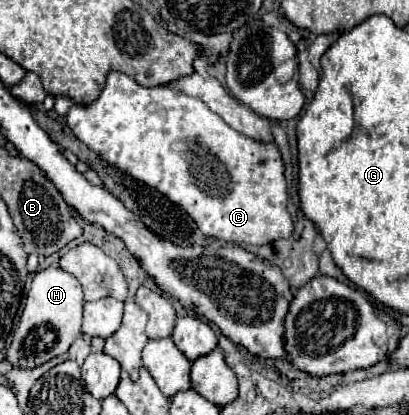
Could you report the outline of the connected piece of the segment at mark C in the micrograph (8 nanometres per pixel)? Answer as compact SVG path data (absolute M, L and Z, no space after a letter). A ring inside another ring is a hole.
M110 72L108 78L106 78L106 86L102 90L102 94L90 104L90 106L80 106L80 104L74 104L66 116L66 124L68 128L74 132L74 136L84 142L90 150L98 152L108 164L124 170L126 174L130 174L132 178L148 184L150 188L156 188L158 192L162 192L166 198L170 198L174 204L182 206L190 218L196 222L198 230L204 234L204 236L210 236L210 238L218 238L218 240L224 240L224 242L230 242L230 244L254 244L254 246L260 246L260 244L268 244L268 242L274 242L278 238L288 238L292 234L292 220L290 220L290 214L286 210L286 200L288 200L288 194L286 194L286 180L284 180L284 164L282 164L282 158L280 158L280 152L276 148L274 142L268 142L268 144L262 144L262 142L256 142L252 138L246 138L242 134L238 134L236 130L232 130L218 114L214 114L200 98L195 98L184 94L184 92L178 92L178 88L170 88L170 86L156 86L156 88L142 88L140 84L136 84L130 76L122 74L122 72Z

